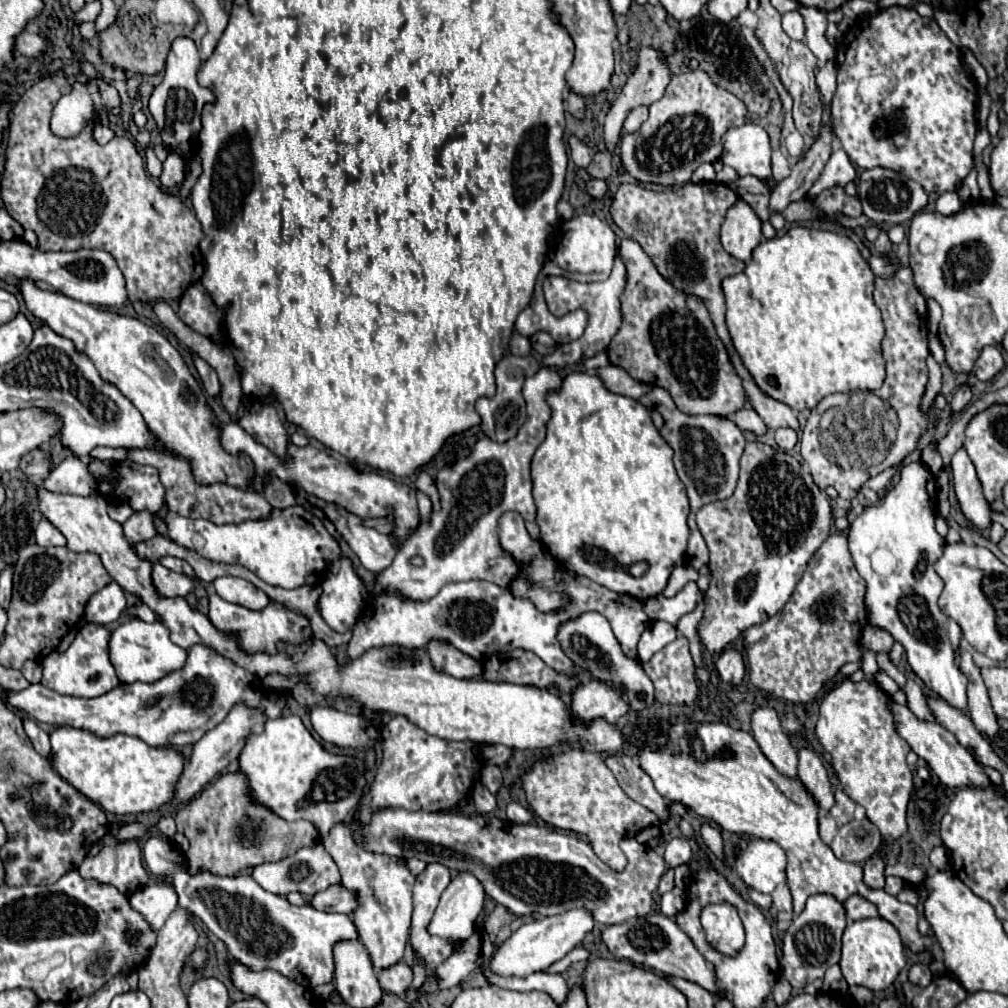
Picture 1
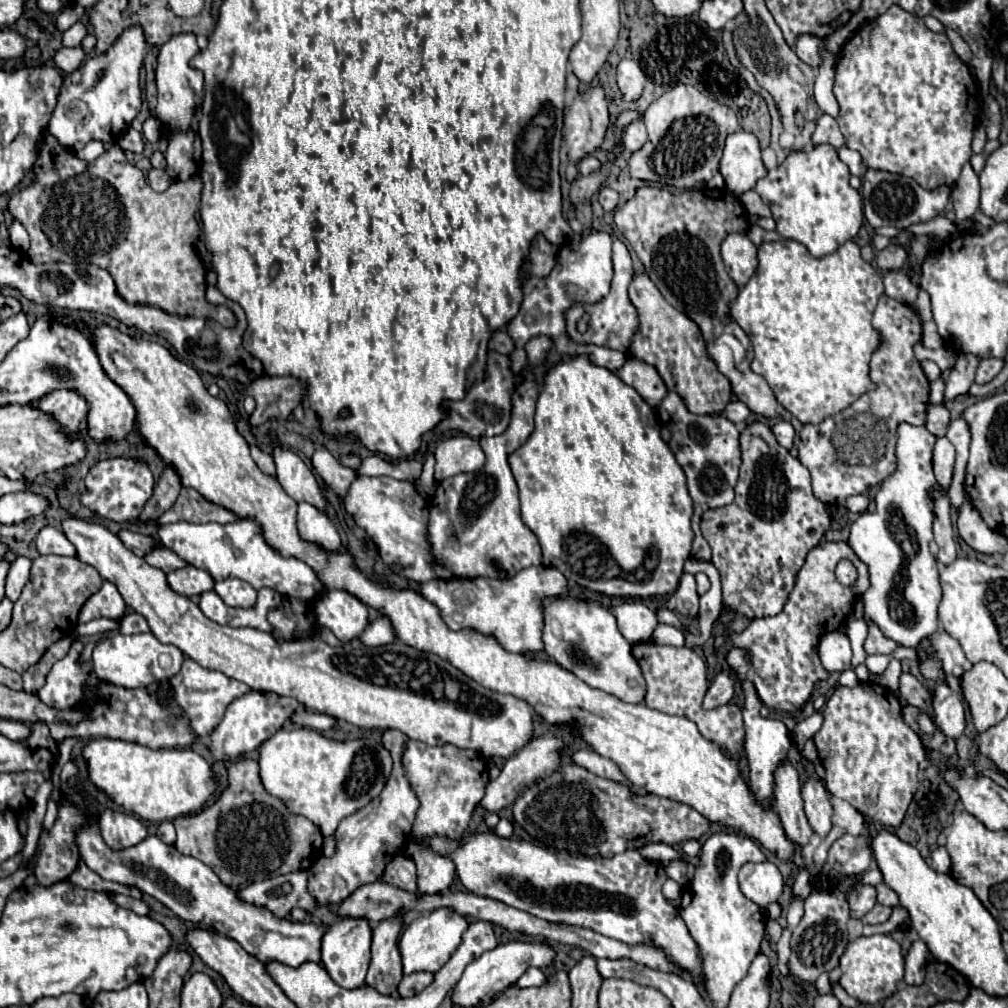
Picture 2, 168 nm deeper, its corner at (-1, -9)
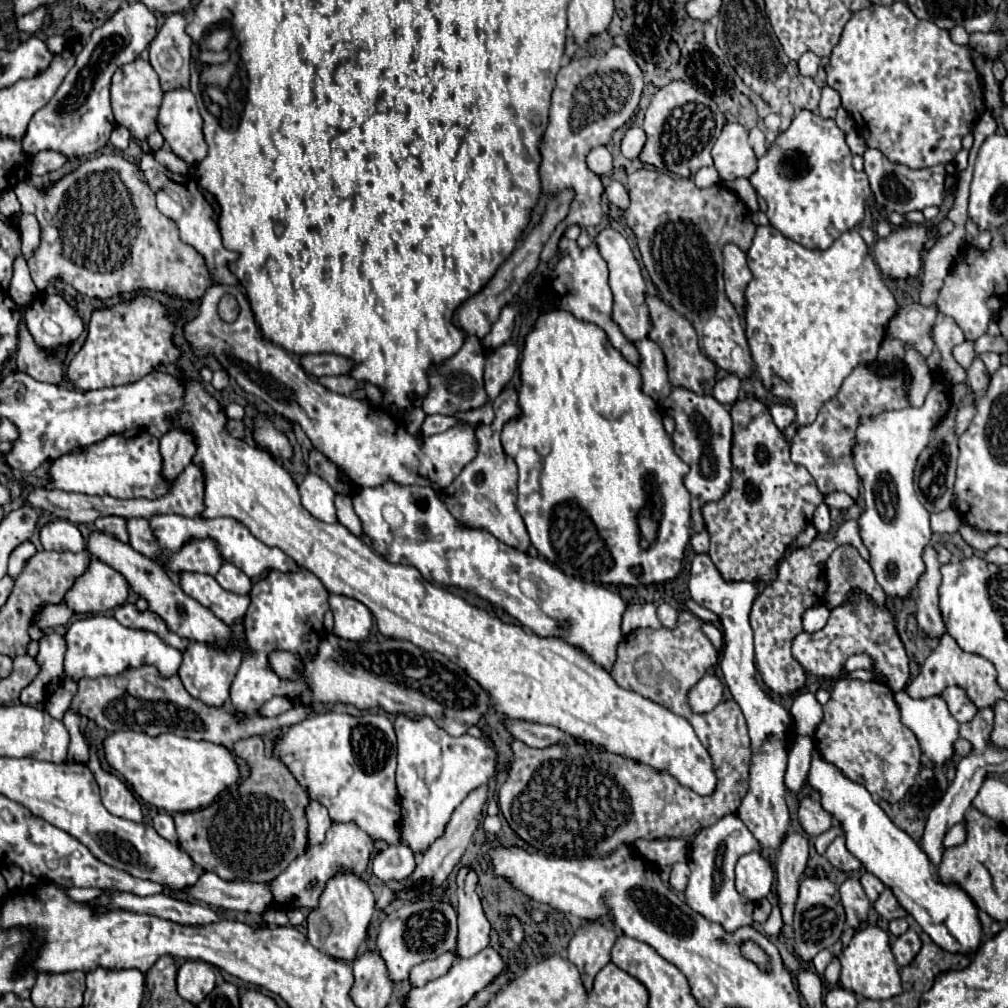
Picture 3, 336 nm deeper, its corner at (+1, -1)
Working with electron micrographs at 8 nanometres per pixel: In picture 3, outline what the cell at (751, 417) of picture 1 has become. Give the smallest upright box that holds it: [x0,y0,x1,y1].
[712,375,740,405]

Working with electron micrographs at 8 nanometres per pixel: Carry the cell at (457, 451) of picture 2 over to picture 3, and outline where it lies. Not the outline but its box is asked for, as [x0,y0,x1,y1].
[184,285,478,491]

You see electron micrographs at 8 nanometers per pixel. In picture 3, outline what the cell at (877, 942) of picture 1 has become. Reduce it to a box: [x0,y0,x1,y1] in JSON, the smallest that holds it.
[840,927,900,999]

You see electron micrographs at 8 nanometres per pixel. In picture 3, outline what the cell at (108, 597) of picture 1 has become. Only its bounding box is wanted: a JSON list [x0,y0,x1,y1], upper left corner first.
[64,559,126,613]

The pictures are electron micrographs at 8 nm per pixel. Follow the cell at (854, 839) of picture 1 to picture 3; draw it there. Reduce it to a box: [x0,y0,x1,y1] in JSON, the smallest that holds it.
[824,835,862,873]

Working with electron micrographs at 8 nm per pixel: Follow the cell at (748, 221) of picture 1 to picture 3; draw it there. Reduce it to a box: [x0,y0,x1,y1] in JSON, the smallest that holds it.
[722,243,752,311]

